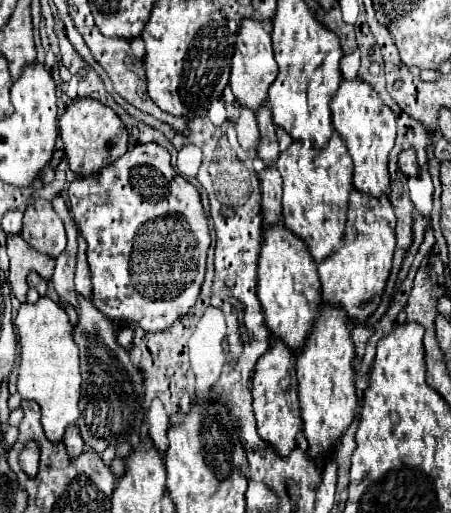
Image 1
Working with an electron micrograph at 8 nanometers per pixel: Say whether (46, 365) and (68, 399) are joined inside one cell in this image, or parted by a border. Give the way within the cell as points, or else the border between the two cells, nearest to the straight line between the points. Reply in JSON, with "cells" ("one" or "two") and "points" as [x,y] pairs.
{"cells":"one","points":[[61,384]]}

